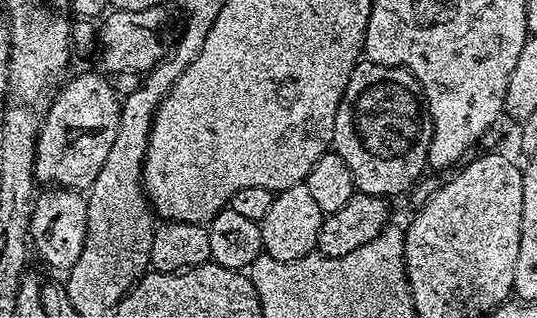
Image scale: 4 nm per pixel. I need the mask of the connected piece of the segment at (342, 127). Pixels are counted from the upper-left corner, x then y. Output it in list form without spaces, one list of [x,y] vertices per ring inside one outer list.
[[[357,61],[340,100],[331,144],[346,159],[357,190],[389,199],[406,192],[429,168],[431,142],[432,116],[415,75],[399,65]]]

